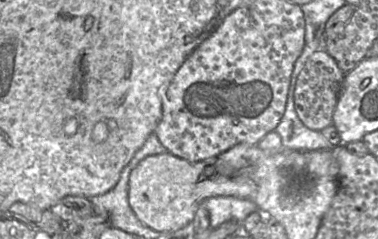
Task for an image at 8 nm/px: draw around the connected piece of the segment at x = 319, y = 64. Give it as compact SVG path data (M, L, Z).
M321 47L306 61L296 79L294 106L298 118L309 129L320 131L332 124L332 115L337 104L345 73L336 61Z

